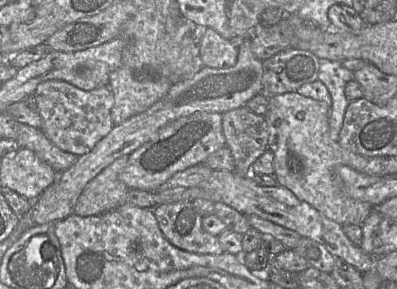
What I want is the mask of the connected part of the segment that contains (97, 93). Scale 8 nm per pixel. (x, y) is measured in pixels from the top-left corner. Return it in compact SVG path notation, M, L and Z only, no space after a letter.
M49 80L40 83L33 94L33 106L42 119L42 132L59 149L77 157L89 153L112 130L113 105L113 94L106 86L85 91L65 81Z

